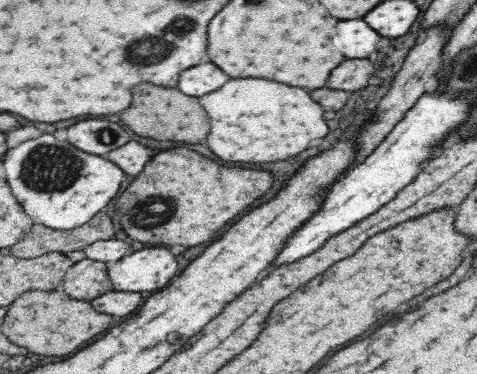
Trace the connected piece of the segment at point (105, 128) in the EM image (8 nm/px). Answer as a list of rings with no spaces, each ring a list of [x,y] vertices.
[[[84,120],[68,128],[68,142],[88,154],[105,156],[130,142],[128,132],[108,120]]]

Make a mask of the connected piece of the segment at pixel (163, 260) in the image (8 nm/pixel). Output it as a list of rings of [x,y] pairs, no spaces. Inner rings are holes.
[[[150,248],[110,264],[108,272],[118,292],[156,292],[178,274],[178,262],[168,250]]]

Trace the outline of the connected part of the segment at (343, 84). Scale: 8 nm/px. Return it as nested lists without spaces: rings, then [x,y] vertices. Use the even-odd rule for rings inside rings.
[[[373,58],[360,60],[346,60],[336,70],[332,70],[328,88],[332,90],[350,90],[356,92],[369,86],[369,81],[374,79]]]

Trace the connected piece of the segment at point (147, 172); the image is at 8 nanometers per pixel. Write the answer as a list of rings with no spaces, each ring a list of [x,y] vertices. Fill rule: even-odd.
[[[176,148],[152,158],[140,178],[128,188],[128,196],[126,190],[118,196],[115,208],[122,214],[118,218],[130,238],[148,244],[180,244],[192,248],[210,240],[272,186],[270,172],[222,168],[192,150]]]

